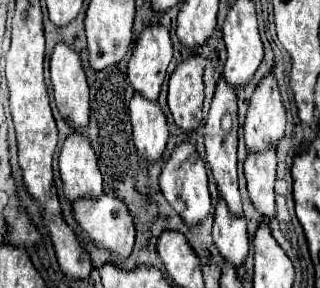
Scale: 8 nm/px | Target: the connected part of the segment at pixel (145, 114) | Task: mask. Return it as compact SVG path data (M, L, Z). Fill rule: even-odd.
M135 92L129 110L133 122L133 142L139 156L147 162L161 160L169 136L161 106L157 102L147 100L143 94Z

